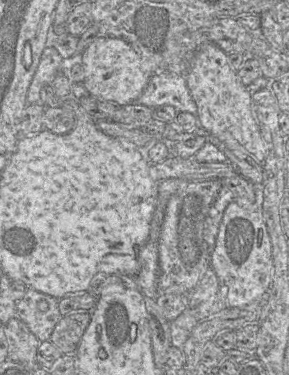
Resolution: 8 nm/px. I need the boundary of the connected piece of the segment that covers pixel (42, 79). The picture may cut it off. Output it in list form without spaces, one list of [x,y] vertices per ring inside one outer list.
[[[52,47],[43,50],[39,65],[33,76],[27,93],[28,104],[40,103],[40,90],[45,85],[50,85],[56,75],[61,72],[63,58]]]

